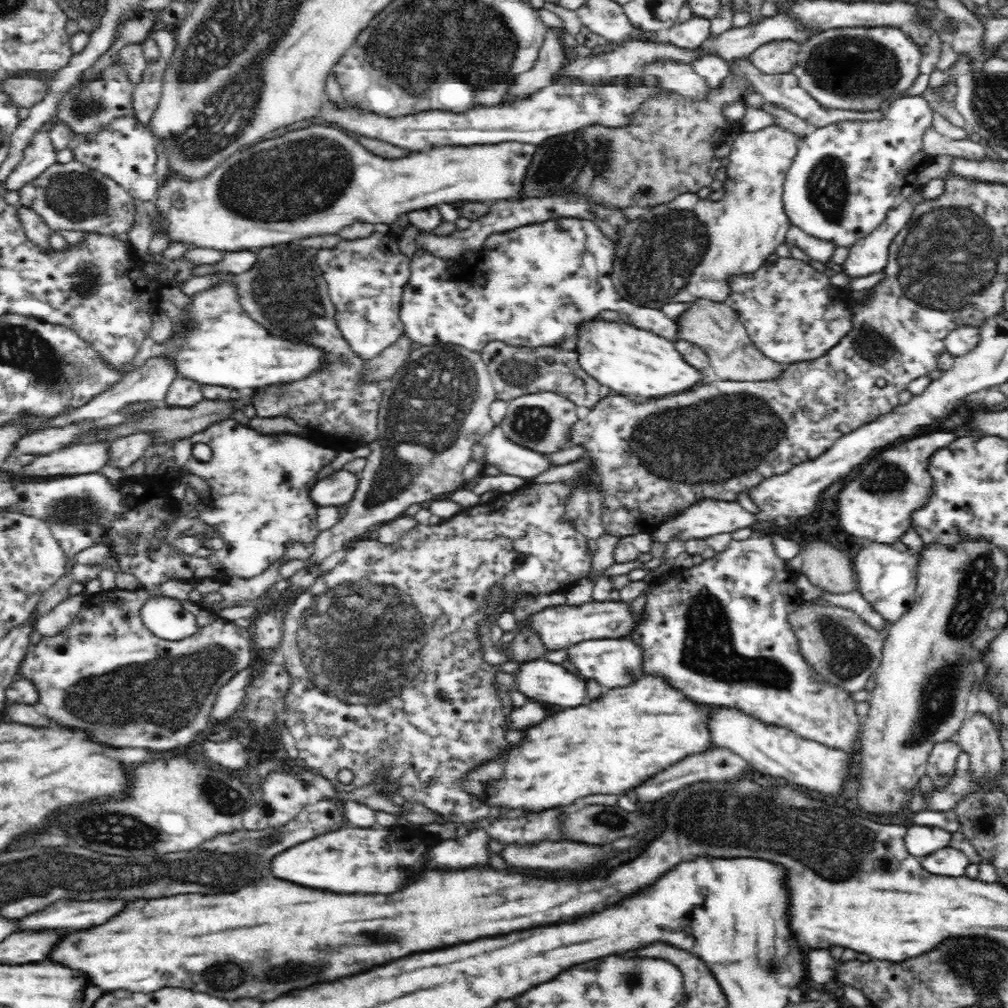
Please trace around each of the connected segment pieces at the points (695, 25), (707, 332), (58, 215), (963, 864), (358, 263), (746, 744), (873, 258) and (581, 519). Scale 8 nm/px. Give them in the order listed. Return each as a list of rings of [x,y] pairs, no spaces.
[[[692,17],[657,33],[658,42],[670,43],[682,49],[696,49],[708,40],[709,36],[710,19],[703,17]]]
[[[696,297],[686,303],[685,309],[674,319],[677,330],[675,335],[680,340],[685,340],[699,346],[709,358],[709,370],[714,379],[725,381],[763,381],[773,379],[784,367],[766,359],[765,356],[752,344],[747,335],[745,326],[737,319],[736,311],[724,301],[714,301],[704,297]]]
[[[76,158],[67,164],[60,164],[60,162],[51,164],[38,178],[26,183],[18,192],[19,206],[24,206],[39,214],[53,232],[78,230],[85,234],[96,232],[98,235],[120,238],[125,243],[129,240],[128,230],[134,226],[136,214],[132,201],[133,196],[124,189],[124,185],[120,185],[112,177],[88,167]]]
[[[950,845],[918,859],[928,873],[947,877],[964,875],[966,867],[970,864],[969,858],[961,850]]]
[[[374,232],[368,238],[342,240],[330,250],[320,250],[316,256],[337,310],[336,324],[350,348],[365,360],[379,357],[405,332],[399,317],[399,304],[410,270],[408,258],[394,250],[399,238],[392,240],[391,237],[390,233]]]
[[[710,705],[710,712],[707,714],[708,733],[712,744],[726,747],[752,764],[752,768],[760,770],[762,774],[772,774],[772,776],[786,776],[794,784],[804,784],[812,790],[820,790],[824,794],[840,794],[840,788],[846,785],[848,778],[848,760],[846,756],[852,756],[840,749],[833,749],[831,746],[821,742],[816,742],[794,733],[784,726],[777,726],[775,723],[762,721],[753,717],[736,707],[722,707]]]
[[[922,190],[915,191],[904,204],[890,210],[876,230],[848,248],[848,256],[840,264],[840,272],[855,279],[883,270],[888,262],[892,240],[911,218],[913,206],[922,200],[925,200]]]
[[[584,456],[580,460],[576,460],[576,462],[558,465],[536,478],[536,482],[540,484],[548,485],[554,484],[554,482],[561,482],[569,488],[568,498],[566,498],[564,520],[568,519],[576,526],[591,544],[605,531],[604,525],[602,524],[602,514],[605,504],[602,487],[600,487],[600,483],[590,481],[591,475],[594,475],[596,470],[597,465],[593,458]]]

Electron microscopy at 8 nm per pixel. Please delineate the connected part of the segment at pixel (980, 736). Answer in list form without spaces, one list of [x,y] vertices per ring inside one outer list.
[[[974,712],[956,734],[960,748],[969,754],[969,770],[976,777],[1002,773],[1006,752],[998,736],[998,728],[986,712]]]

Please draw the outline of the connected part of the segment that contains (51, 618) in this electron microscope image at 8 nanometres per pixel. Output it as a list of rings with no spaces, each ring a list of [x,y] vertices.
[[[84,593],[76,594],[65,598],[60,604],[57,604],[52,610],[44,616],[40,616],[34,622],[34,629],[41,636],[52,636],[58,634],[67,624],[73,621],[73,618],[80,610],[82,603],[88,600]]]

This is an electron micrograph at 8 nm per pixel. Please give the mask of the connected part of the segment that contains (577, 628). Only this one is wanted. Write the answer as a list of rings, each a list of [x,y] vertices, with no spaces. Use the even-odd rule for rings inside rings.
[[[592,601],[582,606],[560,604],[560,606],[548,606],[532,616],[528,616],[522,622],[522,628],[533,630],[538,635],[542,646],[546,651],[562,650],[571,644],[582,642],[584,639],[615,638],[631,634],[636,626],[640,614],[634,614],[628,603],[622,601]]]

